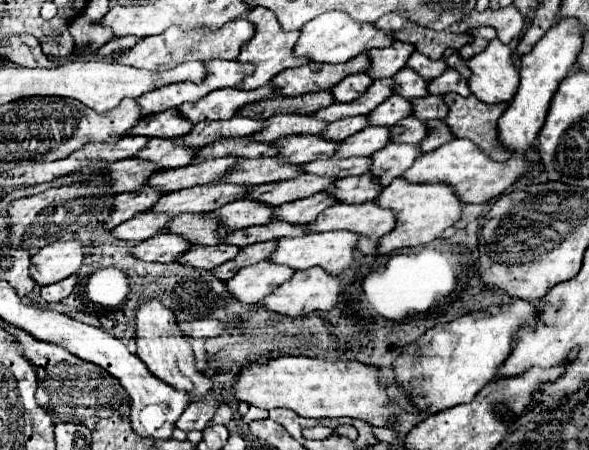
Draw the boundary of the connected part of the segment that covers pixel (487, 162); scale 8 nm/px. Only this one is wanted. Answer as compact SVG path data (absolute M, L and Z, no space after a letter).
M453 139L431 153L423 153L423 157L417 159L413 167L403 173L403 177L409 181L443 181L455 187L461 201L487 203L491 199L501 197L523 173L529 171L529 165L531 163L519 155L513 155L509 161L493 161L487 153L481 153L481 149L473 145L473 141Z

